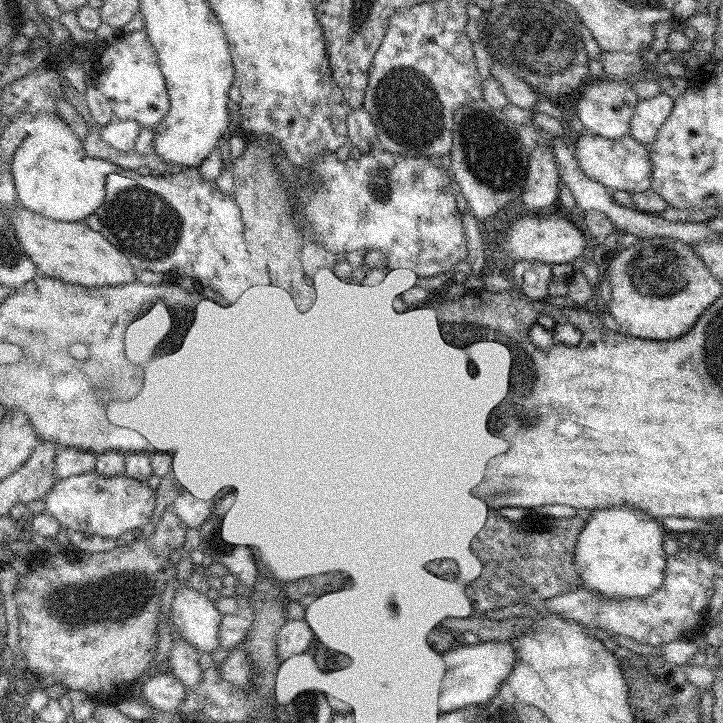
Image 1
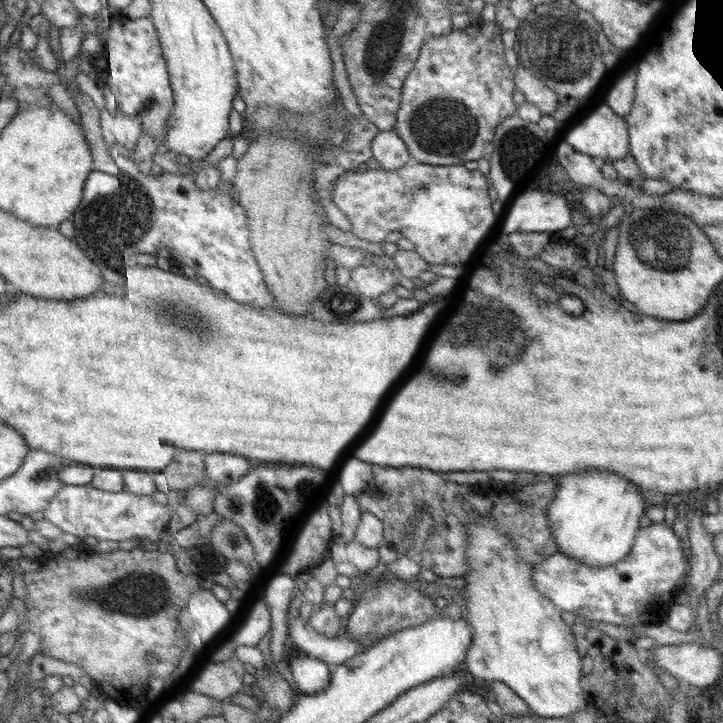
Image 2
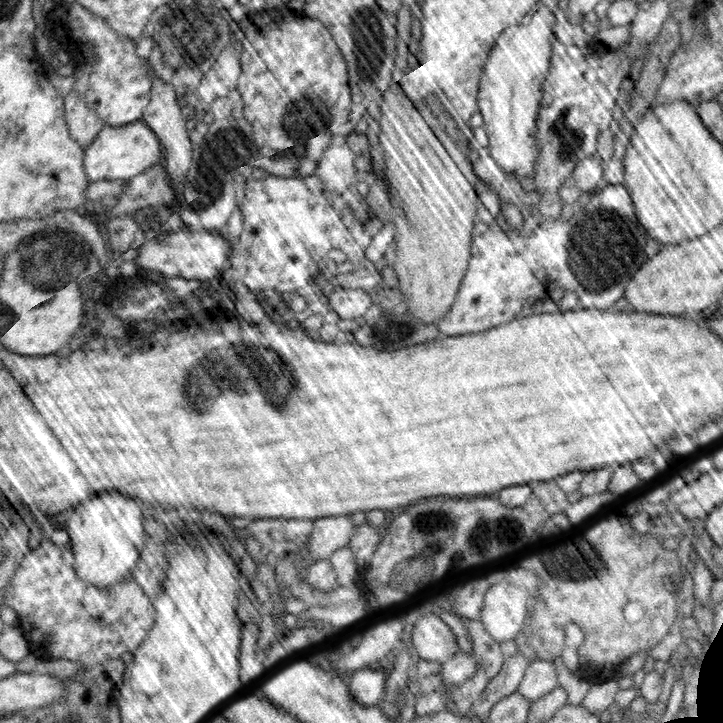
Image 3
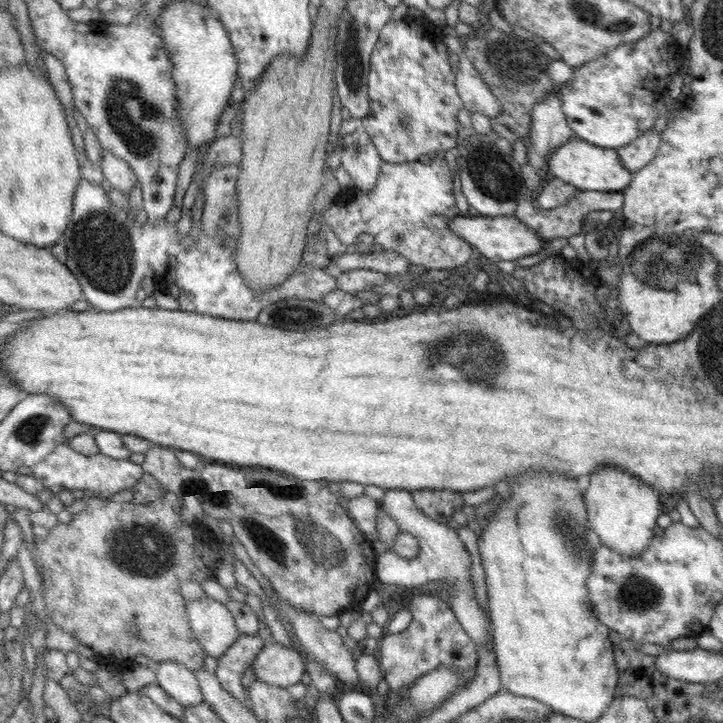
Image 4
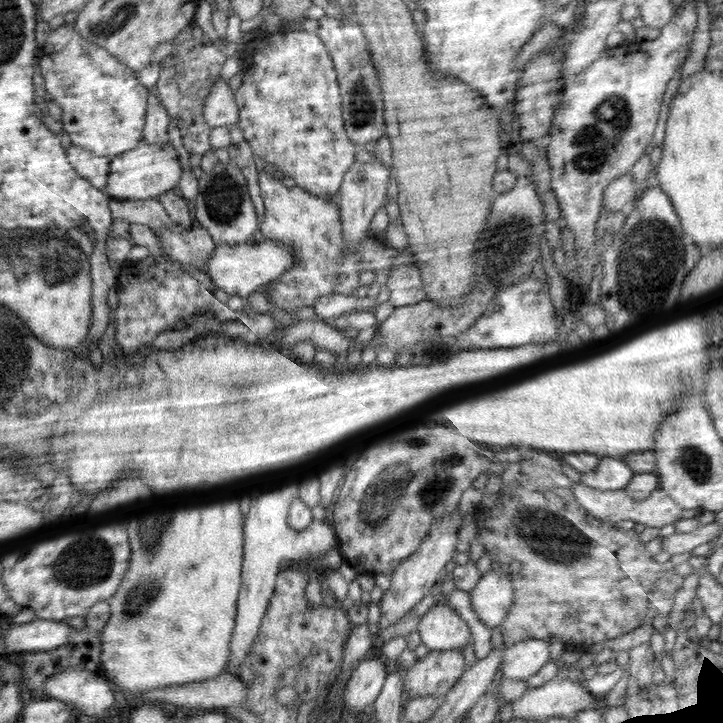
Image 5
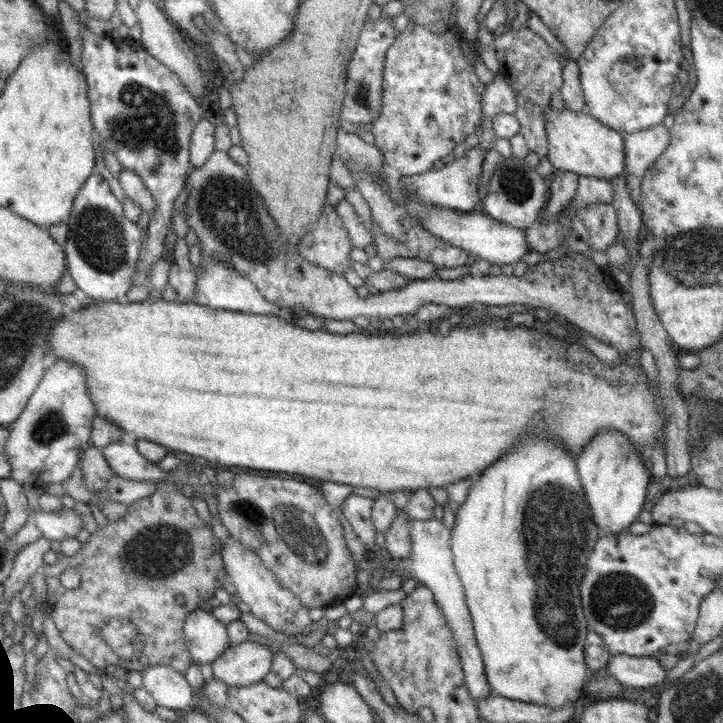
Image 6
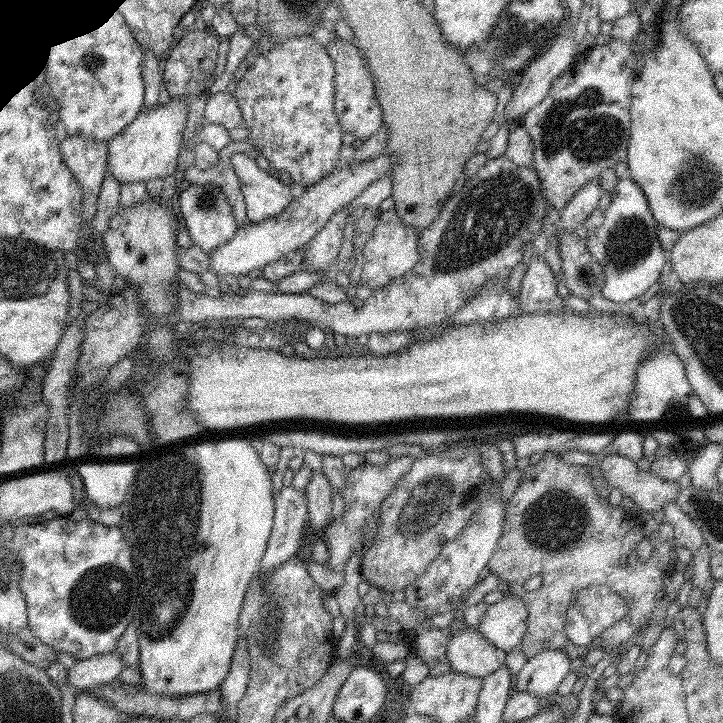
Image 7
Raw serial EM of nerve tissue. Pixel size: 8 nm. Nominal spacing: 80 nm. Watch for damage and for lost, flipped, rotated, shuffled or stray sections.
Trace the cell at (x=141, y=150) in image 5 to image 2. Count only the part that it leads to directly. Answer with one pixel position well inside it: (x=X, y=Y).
(x=598, y=130)

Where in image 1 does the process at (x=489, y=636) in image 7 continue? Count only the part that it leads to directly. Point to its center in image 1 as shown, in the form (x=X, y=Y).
(x=199, y=622)

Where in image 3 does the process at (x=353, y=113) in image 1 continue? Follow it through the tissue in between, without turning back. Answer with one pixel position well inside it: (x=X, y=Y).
(x=337, y=171)

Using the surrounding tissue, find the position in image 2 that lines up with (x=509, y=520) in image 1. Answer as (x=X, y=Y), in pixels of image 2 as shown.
(x=473, y=485)

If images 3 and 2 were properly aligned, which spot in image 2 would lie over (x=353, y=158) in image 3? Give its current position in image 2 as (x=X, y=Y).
(x=370, y=149)

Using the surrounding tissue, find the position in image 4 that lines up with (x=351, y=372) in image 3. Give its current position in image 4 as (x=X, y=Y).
(x=347, y=351)

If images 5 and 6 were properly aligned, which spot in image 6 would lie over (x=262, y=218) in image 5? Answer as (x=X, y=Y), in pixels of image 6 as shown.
(x=475, y=196)

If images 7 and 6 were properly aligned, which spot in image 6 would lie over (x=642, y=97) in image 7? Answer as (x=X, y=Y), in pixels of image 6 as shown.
(x=77, y=95)

